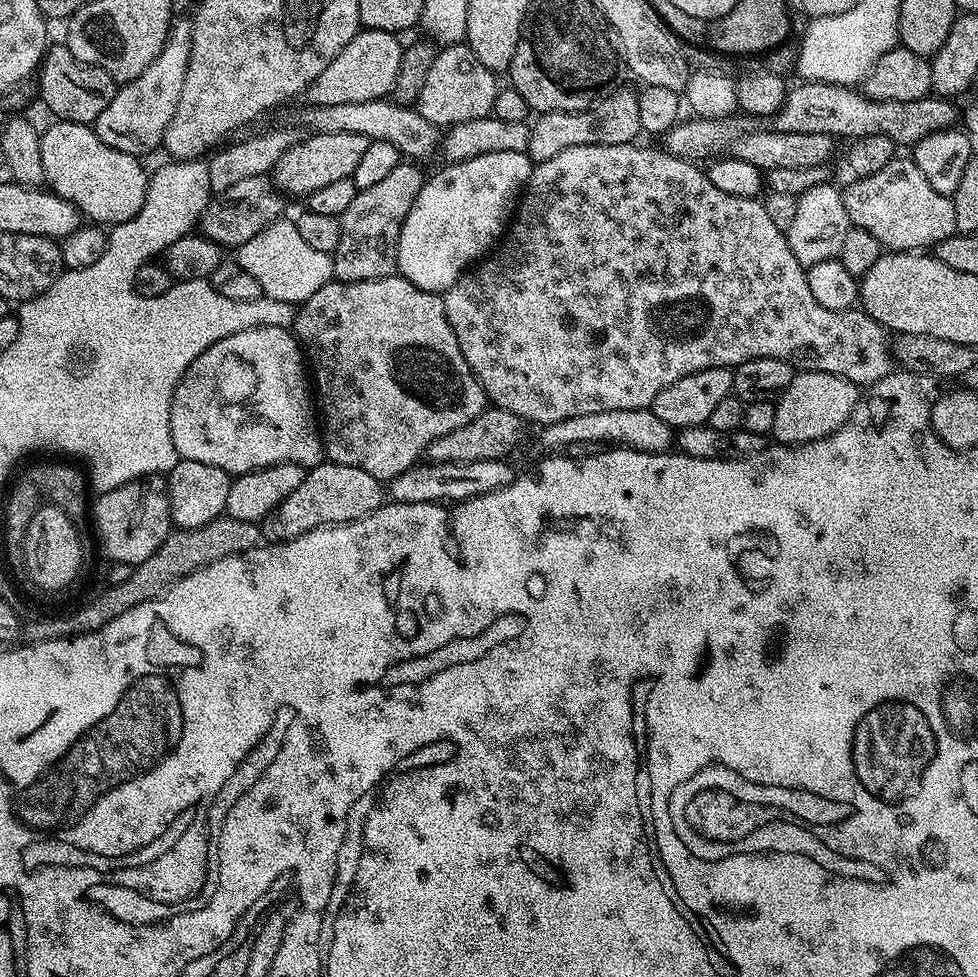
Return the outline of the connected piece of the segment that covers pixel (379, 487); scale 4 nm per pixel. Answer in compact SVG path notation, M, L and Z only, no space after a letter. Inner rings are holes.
M321 462L307 469L298 485L298 490L290 494L262 522L262 536L273 544L285 544L287 540L298 538L315 528L327 528L333 524L349 524L361 520L378 510L386 500L386 488L366 470L358 466L342 466L331 462Z

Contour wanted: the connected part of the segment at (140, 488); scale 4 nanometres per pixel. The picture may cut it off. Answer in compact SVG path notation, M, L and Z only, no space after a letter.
M160 474L146 476L143 480L99 493L91 505L90 520L96 523L100 544L109 561L133 566L146 562L146 558L166 542L174 528L167 479Z

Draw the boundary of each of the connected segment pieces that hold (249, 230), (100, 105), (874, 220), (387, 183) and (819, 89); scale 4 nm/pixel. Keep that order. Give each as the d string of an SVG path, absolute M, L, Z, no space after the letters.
M267 175L245 178L224 192L219 193L208 209L200 217L199 231L207 238L219 244L221 249L235 250L241 248L254 234L258 234L265 226L281 219L285 197L278 191L275 183Z
M53 43L44 53L40 61L38 77L40 76L40 96L44 104L53 112L57 121L69 120L75 124L95 125L96 119L110 106L114 98L118 81L106 70L98 66L90 66L86 62L78 62L74 54L70 54L67 43Z
M893 158L889 160L882 170L878 170L869 176L855 177L848 189L843 189L844 204L846 214L851 220L851 227L861 228L874 238L878 238L881 249L891 250L892 252L911 252L917 250L932 250L937 244L942 243L946 238L957 235L956 223L954 222L954 202L951 196L938 194L930 182L926 182L922 170L911 158Z
M402 162L390 170L387 178L357 191L354 202L350 202L350 207L340 215L342 242L338 242L338 250L331 253L335 279L349 284L386 278L397 271L396 247L400 241L400 231L426 179L425 173L420 173L416 168L419 167L415 163Z
M800 82L797 88L793 87L789 91L783 107L776 113L774 128L777 132L826 134L833 138L882 134L898 146L914 146L922 138L942 132L957 123L956 108L952 104L955 103L948 98L925 98L914 102L872 100L852 86Z

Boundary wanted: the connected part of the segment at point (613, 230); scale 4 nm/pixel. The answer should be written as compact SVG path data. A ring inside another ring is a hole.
M639 143L631 144L591 144L590 146L570 146L570 150L562 150L562 154L554 154L546 162L535 165L525 186L523 193L518 201L518 207L514 213L514 219L503 237L502 243L491 253L490 258L485 259L479 266L459 276L454 286L450 286L447 292L443 293L444 309L446 318L458 338L458 346L466 358L466 362L472 368L472 374L476 377L479 387L489 396L491 403L498 408L510 410L521 421L529 420L532 424L547 426L554 422L562 422L562 418L575 418L577 414L598 414L598 410L638 410L639 408L651 408L658 390L666 390L670 382L678 382L678 378L686 378L686 374L694 374L698 370L710 370L711 368L730 368L735 369L737 364L750 362L750 358L782 358L789 360L792 367L806 372L825 372L826 374L838 374L846 378L857 386L871 386L877 384L879 380L886 378L894 368L894 360L890 355L890 336L884 327L874 318L870 318L863 310L849 310L846 312L835 312L826 310L826 306L821 306L815 299L810 290L810 282L806 282L806 269L802 267L794 253L790 250L785 232L778 230L774 226L774 221L766 215L763 203L756 198L742 198L734 194L726 194L726 190L718 190L714 182L710 182L703 171L700 172L695 163L690 160L683 160L677 156L672 156L666 150L656 148L639 148Z

